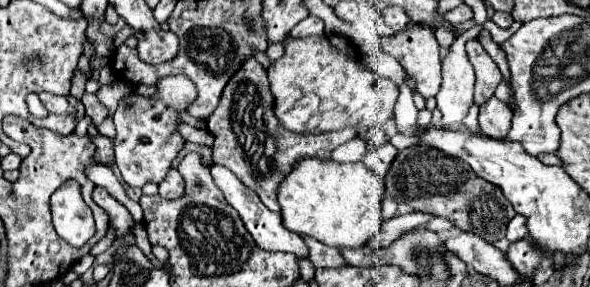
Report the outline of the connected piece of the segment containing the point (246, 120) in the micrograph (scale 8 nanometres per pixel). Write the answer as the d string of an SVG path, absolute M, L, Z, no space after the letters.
M256 59L246 61L246 65L242 65L242 69L230 79L230 85L226 85L222 93L218 109L208 119L208 131L216 139L212 147L214 165L230 169L248 189L252 189L262 199L262 203L270 211L276 213L280 213L280 205L276 199L278 187L292 171L298 159L330 159L332 151L338 145L356 137L356 127L346 127L340 131L320 135L298 135L286 131L274 115L274 97L270 93L266 69Z

